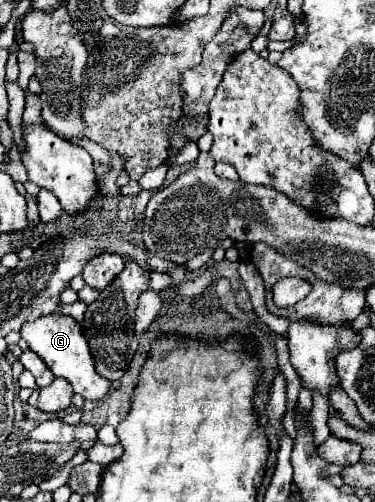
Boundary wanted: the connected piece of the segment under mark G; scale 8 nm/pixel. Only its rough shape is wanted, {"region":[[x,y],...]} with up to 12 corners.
{"region":[[54,312],[20,334],[82,398],[110,382],[96,372],[82,326]]}

